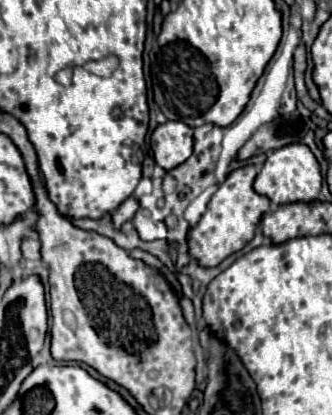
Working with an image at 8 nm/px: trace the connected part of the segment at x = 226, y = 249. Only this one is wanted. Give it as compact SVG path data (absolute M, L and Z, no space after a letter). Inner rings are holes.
M243 165L227 175L227 179L219 185L217 193L211 197L205 215L195 225L195 229L189 231L187 243L189 243L189 255L195 257L203 267L215 267L229 255L241 251L255 235L255 229L259 227L261 215L269 211L271 201L253 189L253 179L257 171L253 165Z

